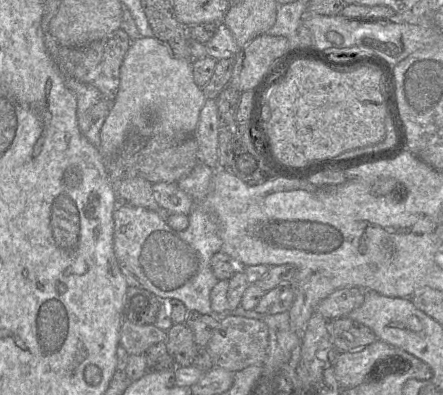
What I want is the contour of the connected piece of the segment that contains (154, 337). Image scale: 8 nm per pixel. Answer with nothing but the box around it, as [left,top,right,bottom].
[120,320,167,355]

